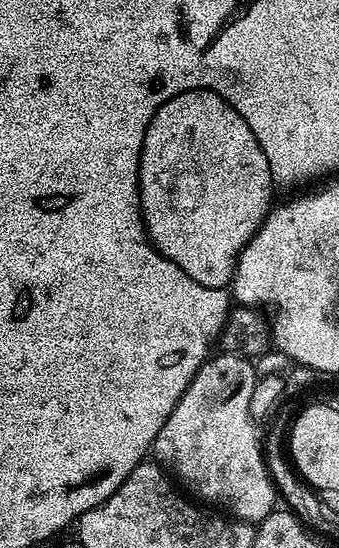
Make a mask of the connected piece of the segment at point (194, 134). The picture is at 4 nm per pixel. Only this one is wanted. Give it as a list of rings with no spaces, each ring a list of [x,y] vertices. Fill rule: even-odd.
[[[195,88],[186,90],[158,106],[154,118],[150,118],[150,126],[144,135],[142,150],[140,151],[140,215],[144,218],[144,228],[148,231],[148,239],[153,246],[164,255],[178,270],[186,270],[194,282],[198,282],[207,288],[227,289],[232,282],[232,276],[236,273],[236,258],[242,249],[248,245],[250,238],[262,226],[265,216],[273,207],[272,188],[274,181],[270,174],[270,162],[266,162],[266,154],[262,154],[262,146],[258,146],[258,138],[254,138],[254,130],[246,126],[246,118],[238,114],[218,94],[214,94],[208,88]]]

